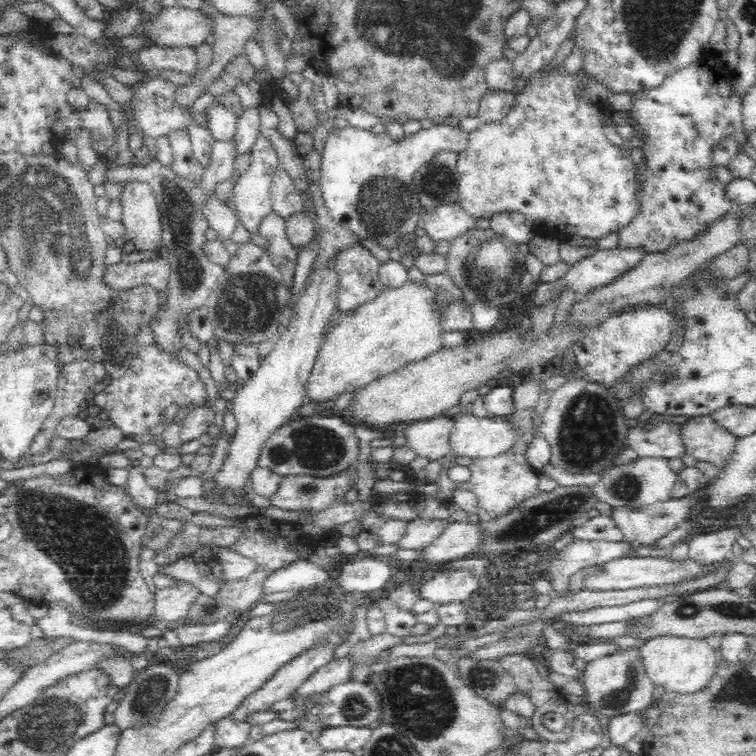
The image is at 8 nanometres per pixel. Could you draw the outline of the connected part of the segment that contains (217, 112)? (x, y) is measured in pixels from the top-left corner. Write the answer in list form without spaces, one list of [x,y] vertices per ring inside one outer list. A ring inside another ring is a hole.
[[[215,100],[204,110],[199,118],[210,134],[218,140],[230,140],[235,136],[237,114],[228,110]],[[205,120],[205,122],[201,122]]]

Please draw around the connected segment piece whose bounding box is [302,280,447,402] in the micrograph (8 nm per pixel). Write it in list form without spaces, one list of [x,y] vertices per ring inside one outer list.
[[[409,280],[402,288],[385,288],[374,301],[365,302],[354,310],[340,313],[334,321],[334,326],[324,334],[320,351],[304,384],[302,402],[336,400],[344,392],[355,391],[380,376],[402,369],[439,351],[440,338],[445,332],[439,326],[439,321],[446,307],[436,302],[434,291],[427,289],[424,284],[417,285],[416,281]]]

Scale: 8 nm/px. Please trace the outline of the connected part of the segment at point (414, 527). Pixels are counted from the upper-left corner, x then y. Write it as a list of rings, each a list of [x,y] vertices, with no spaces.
[[[415,518],[406,526],[406,532],[401,540],[396,540],[391,546],[400,546],[400,548],[412,548],[418,550],[422,546],[428,546],[434,542],[434,538],[442,532],[442,528],[452,519],[426,520],[425,518]]]

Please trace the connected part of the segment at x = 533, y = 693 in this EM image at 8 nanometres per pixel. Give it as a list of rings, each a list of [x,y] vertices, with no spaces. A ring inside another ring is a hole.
[[[509,654],[499,658],[498,662],[504,667],[504,670],[507,670],[515,678],[518,689],[520,689],[520,691],[529,698],[532,704],[534,704],[535,714],[532,718],[531,725],[536,733],[545,740],[552,743],[565,742],[572,733],[574,720],[579,715],[585,713],[591,713],[594,717],[600,718],[600,722],[602,722],[602,731],[608,728],[609,718],[606,718],[604,714],[601,714],[590,705],[585,693],[582,696],[574,696],[572,694],[567,694],[560,688],[556,688],[554,683],[540,675],[540,672],[536,669],[536,661],[531,657],[526,657],[526,655],[521,654]],[[549,712],[562,714],[566,719],[566,728],[564,728],[562,732],[550,732],[550,730],[542,724],[542,717]]]

